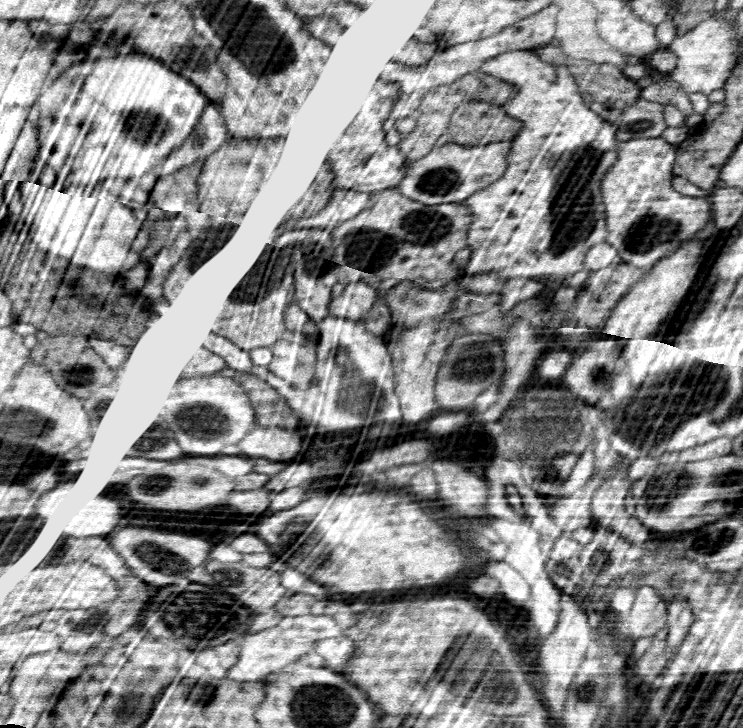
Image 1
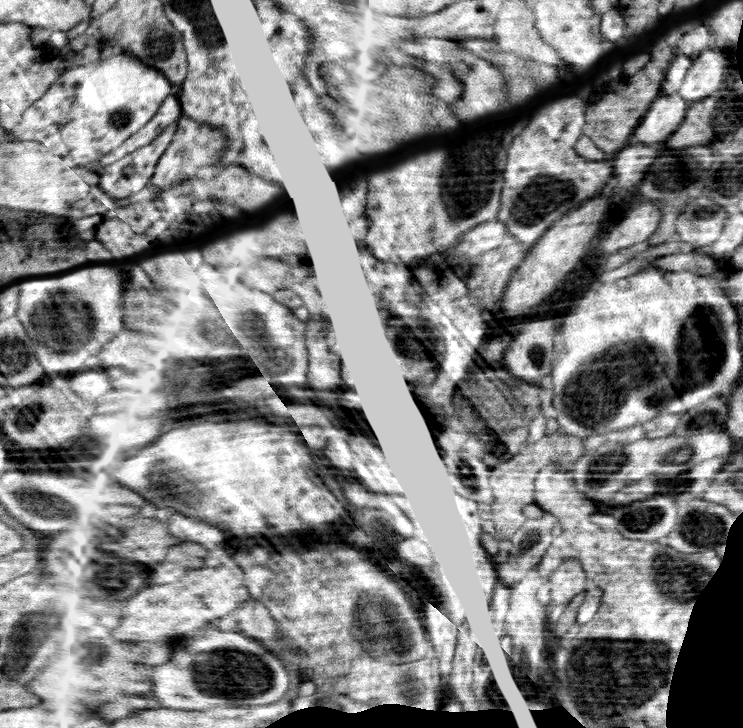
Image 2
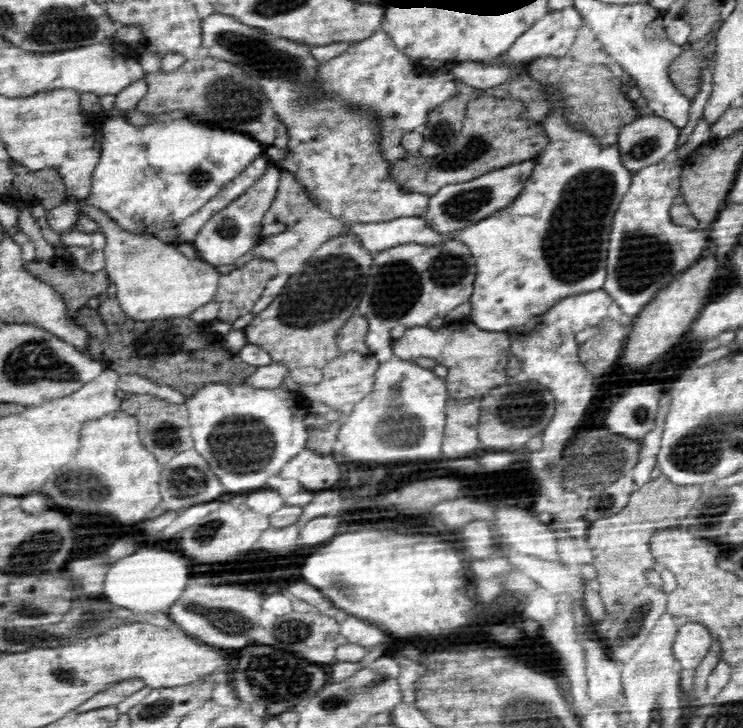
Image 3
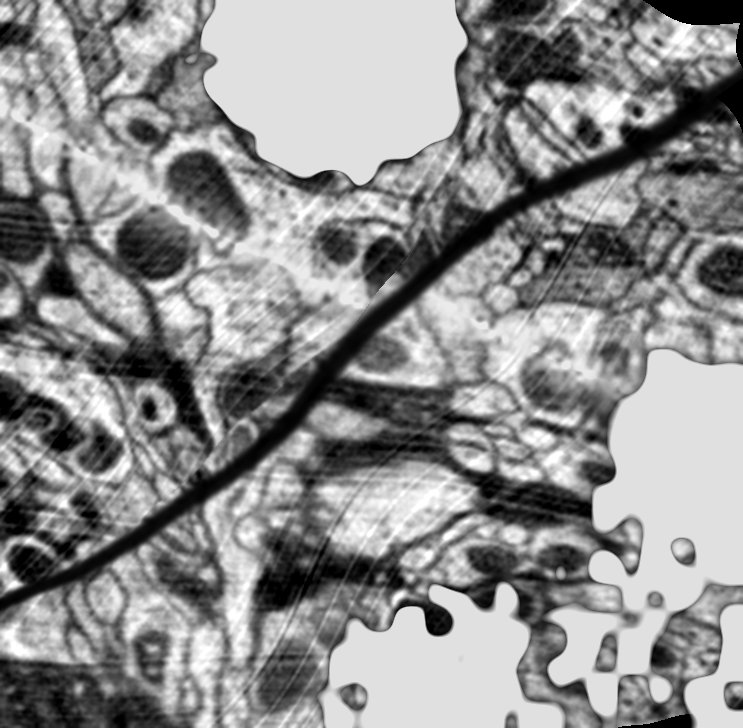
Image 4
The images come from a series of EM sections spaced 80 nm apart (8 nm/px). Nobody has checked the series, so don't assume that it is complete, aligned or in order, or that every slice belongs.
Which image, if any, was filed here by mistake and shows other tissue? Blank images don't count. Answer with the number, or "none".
none

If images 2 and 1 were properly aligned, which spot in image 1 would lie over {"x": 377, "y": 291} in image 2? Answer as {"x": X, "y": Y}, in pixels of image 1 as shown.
{"x": 431, "y": 311}

